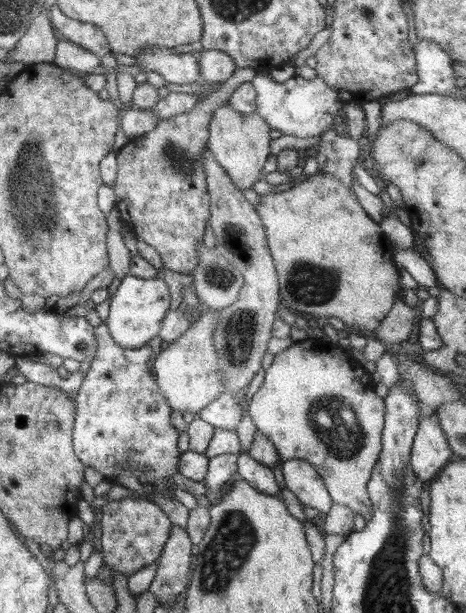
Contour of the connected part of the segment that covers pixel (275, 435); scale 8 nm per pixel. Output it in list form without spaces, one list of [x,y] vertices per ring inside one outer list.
[[[308,336],[274,355],[260,388],[248,404],[248,416],[257,430],[275,446],[280,459],[302,459],[310,463],[322,477],[333,502],[347,506],[364,520],[370,520],[373,515],[367,484],[382,448],[386,412],[384,399],[377,396],[375,384],[349,349]]]

